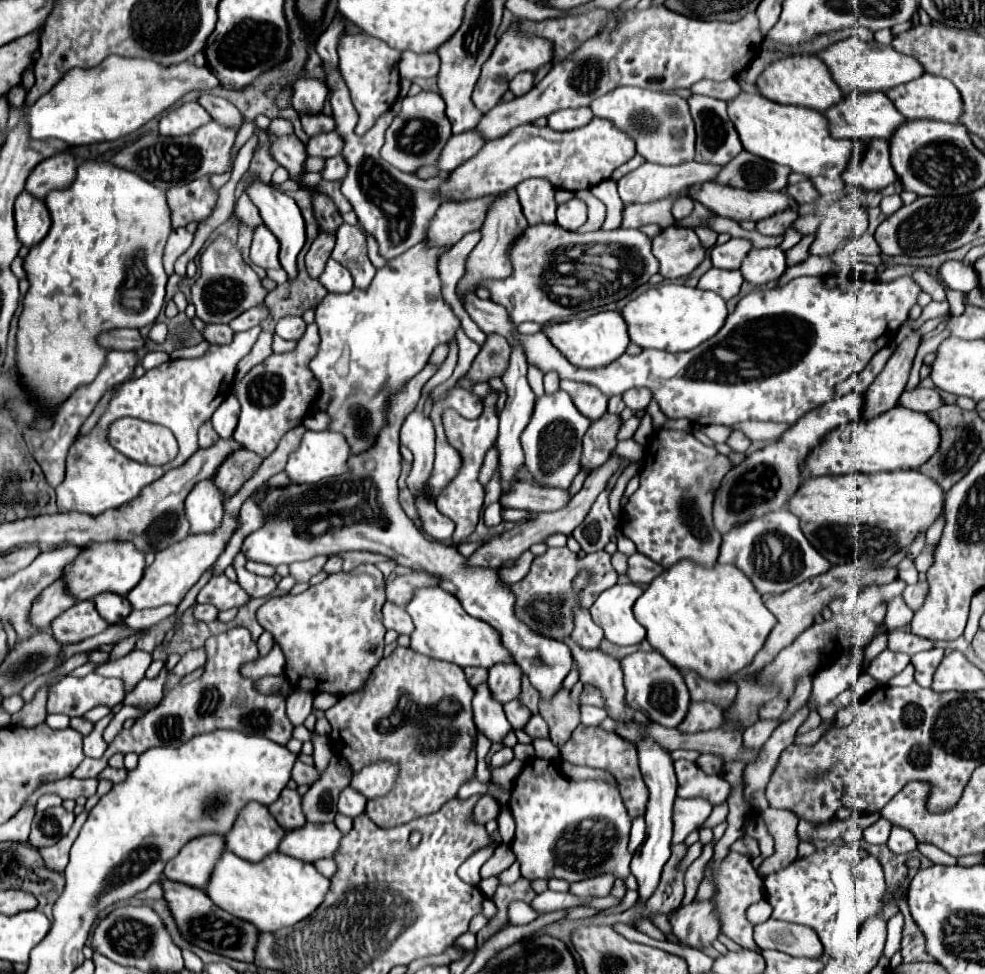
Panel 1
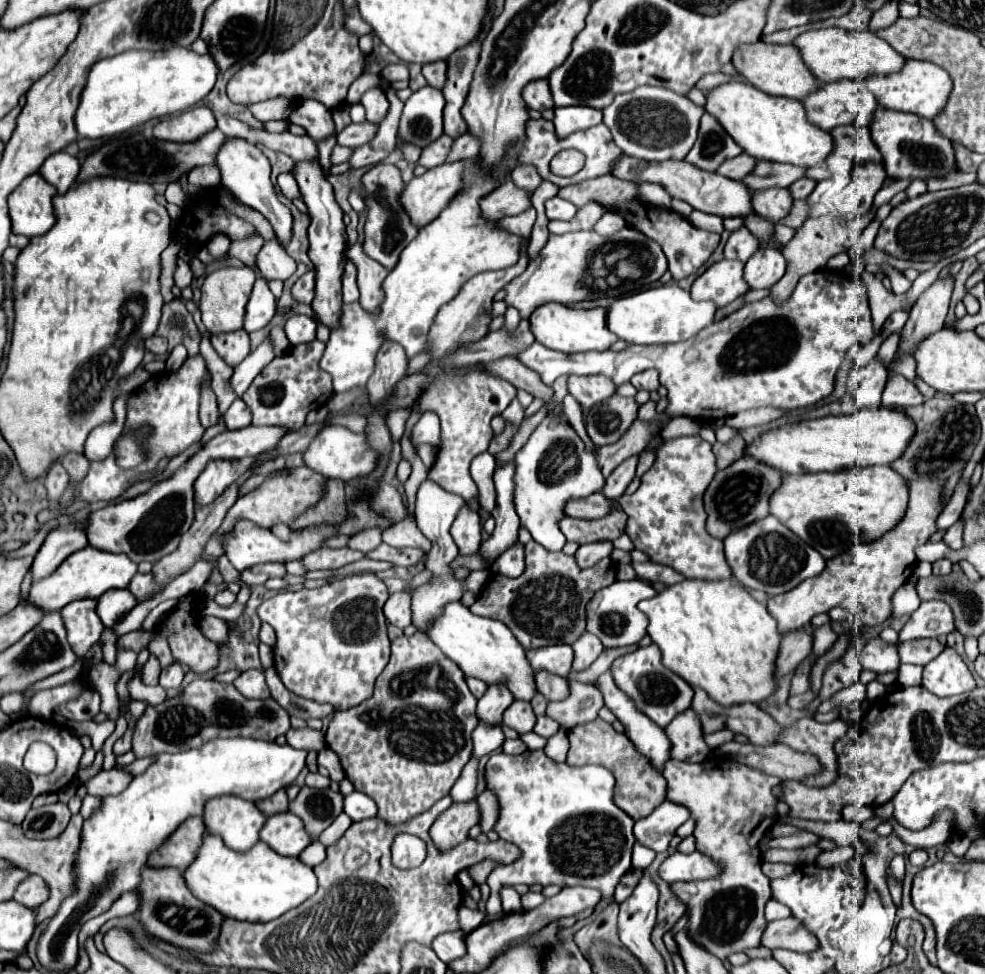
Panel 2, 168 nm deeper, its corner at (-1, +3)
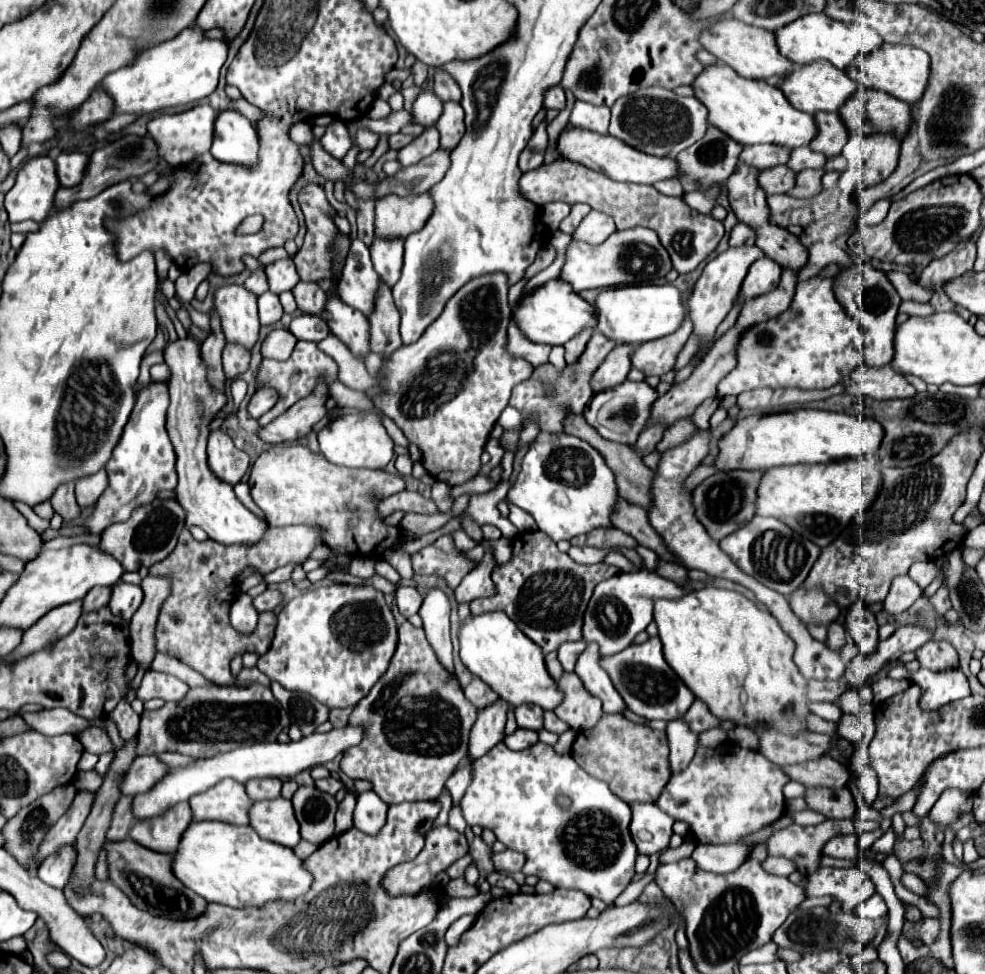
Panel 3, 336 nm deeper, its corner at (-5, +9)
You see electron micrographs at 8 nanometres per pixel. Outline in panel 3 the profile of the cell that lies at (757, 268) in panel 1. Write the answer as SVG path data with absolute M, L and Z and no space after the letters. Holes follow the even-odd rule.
M761 257L749 267L749 273L743 281L741 293L749 299L757 297L761 293L767 293L767 291L777 287L777 283L781 279L781 273L783 273L783 269L779 267L779 263L775 263L769 257Z

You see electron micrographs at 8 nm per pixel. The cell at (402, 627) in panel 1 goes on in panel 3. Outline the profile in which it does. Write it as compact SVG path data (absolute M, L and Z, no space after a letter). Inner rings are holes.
M399 587L397 593L395 593L395 601L397 601L397 607L399 607L399 613L403 617L411 617L419 611L421 607L421 593L415 589L415 587Z

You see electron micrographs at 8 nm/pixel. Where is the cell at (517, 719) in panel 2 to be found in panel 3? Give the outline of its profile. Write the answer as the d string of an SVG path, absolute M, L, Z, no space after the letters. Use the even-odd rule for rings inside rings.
M519 705L513 709L517 725L523 729L539 731L543 727L543 709L539 705Z

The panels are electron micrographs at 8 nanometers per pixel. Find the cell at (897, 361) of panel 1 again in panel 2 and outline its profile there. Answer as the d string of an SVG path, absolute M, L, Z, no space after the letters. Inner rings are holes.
M947 273L943 279L937 279L931 287L927 287L921 293L921 297L915 301L909 313L909 321L901 331L899 351L913 353L915 343L919 343L921 337L927 337L929 331L939 331L939 327L945 325L943 321L949 309L953 285L955 285L955 275Z

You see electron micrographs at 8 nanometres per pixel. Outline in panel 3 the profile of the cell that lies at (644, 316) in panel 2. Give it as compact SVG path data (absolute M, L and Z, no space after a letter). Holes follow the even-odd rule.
M673 283L665 285L629 285L603 291L597 301L597 329L619 343L641 345L645 341L661 339L675 333L689 317L689 307L681 299L681 291Z

